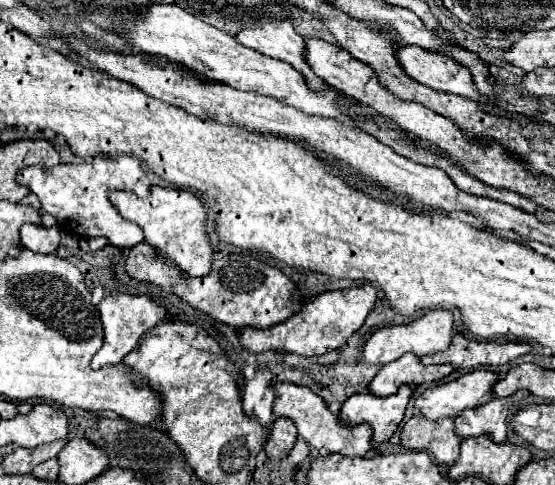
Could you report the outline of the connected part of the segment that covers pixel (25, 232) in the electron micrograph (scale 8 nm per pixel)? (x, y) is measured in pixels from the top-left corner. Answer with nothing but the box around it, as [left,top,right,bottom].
[20,225,60,253]

